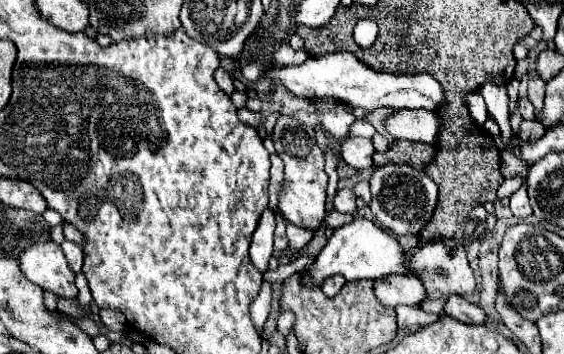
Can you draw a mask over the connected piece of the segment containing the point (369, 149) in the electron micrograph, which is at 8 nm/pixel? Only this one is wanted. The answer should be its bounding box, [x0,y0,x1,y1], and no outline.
[340,137,374,169]

